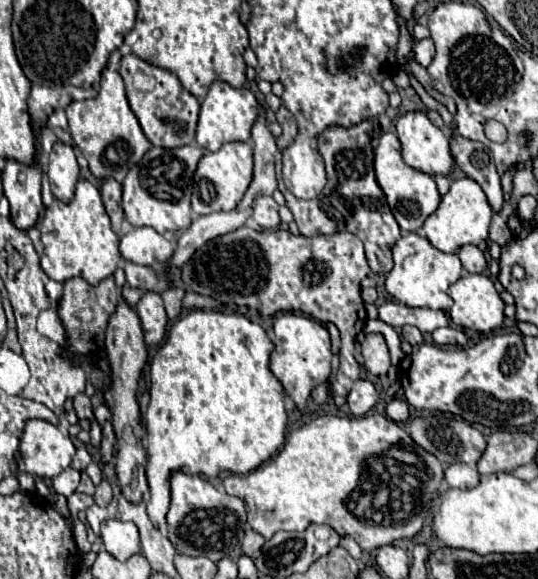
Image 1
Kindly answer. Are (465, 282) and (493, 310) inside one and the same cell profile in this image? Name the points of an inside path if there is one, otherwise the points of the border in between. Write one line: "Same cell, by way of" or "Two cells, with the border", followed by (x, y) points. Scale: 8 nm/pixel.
Same cell, by way of (479, 286), (493, 306)

